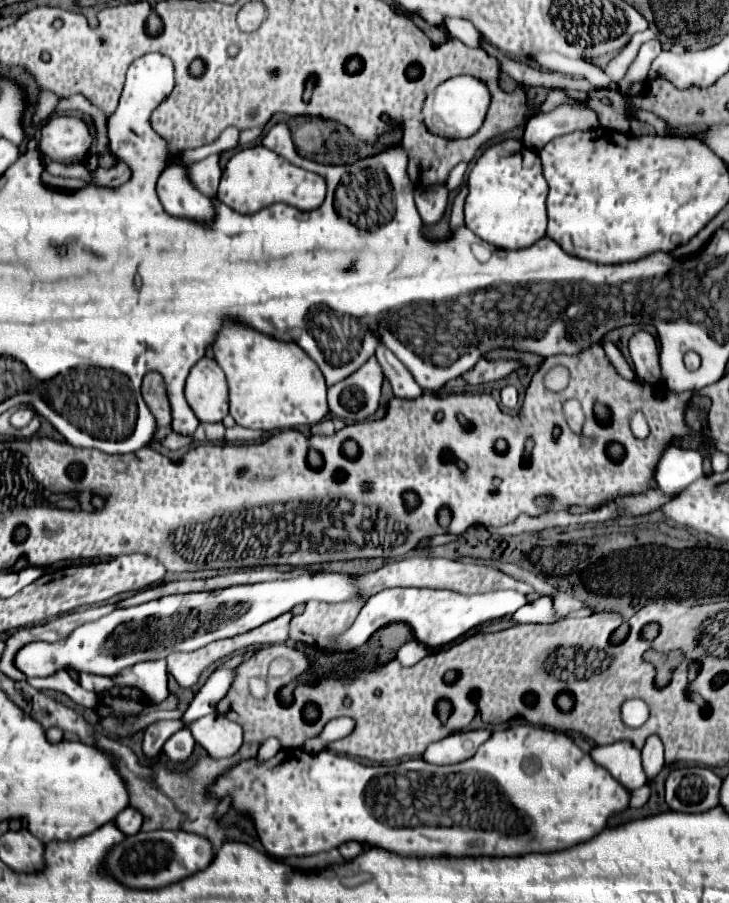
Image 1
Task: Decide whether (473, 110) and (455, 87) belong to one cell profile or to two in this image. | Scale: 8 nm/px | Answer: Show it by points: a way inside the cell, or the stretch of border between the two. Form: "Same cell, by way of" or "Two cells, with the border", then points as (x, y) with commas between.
Same cell, by way of (463, 100)

